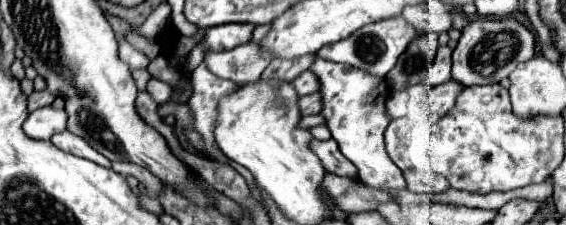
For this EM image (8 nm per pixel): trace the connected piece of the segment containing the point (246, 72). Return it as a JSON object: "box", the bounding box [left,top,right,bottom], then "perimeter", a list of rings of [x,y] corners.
{"box":[205,42,269,86],"perimeter":[[[247,42],[243,46],[237,46],[233,50],[225,52],[207,52],[205,54],[205,66],[221,78],[229,78],[237,82],[239,86],[253,84],[259,80],[261,72],[269,66],[269,58],[265,54],[259,54],[257,42]]]}

